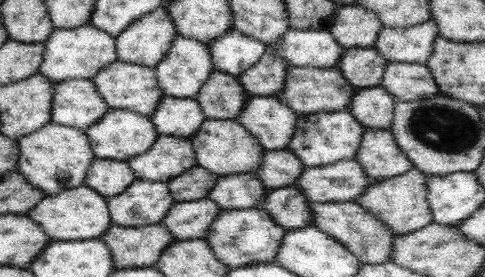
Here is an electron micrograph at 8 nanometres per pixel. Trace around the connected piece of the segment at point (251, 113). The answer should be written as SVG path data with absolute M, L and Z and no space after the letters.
M251 96L243 105L236 120L243 125L266 150L285 149L292 139L298 114L280 98Z

